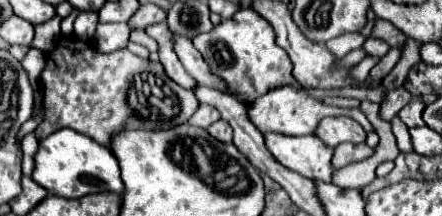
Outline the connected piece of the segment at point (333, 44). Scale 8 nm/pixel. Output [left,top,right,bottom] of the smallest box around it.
[327,33,365,57]

